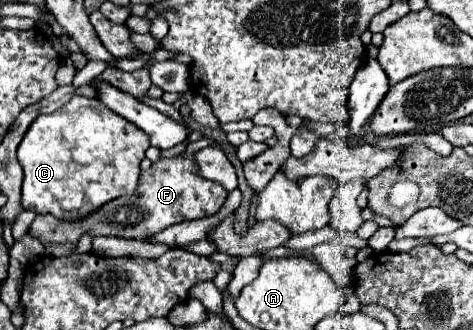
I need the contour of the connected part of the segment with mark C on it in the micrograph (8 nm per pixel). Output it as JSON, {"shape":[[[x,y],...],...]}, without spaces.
{"shape":[[[74,95],[66,105],[62,105],[62,109],[38,117],[18,147],[18,161],[24,169],[22,205],[26,209],[36,209],[38,213],[54,213],[54,217],[80,217],[96,211],[98,205],[104,205],[106,201],[132,195],[138,187],[140,161],[148,147],[150,139],[142,129],[106,109],[98,99]]]}

